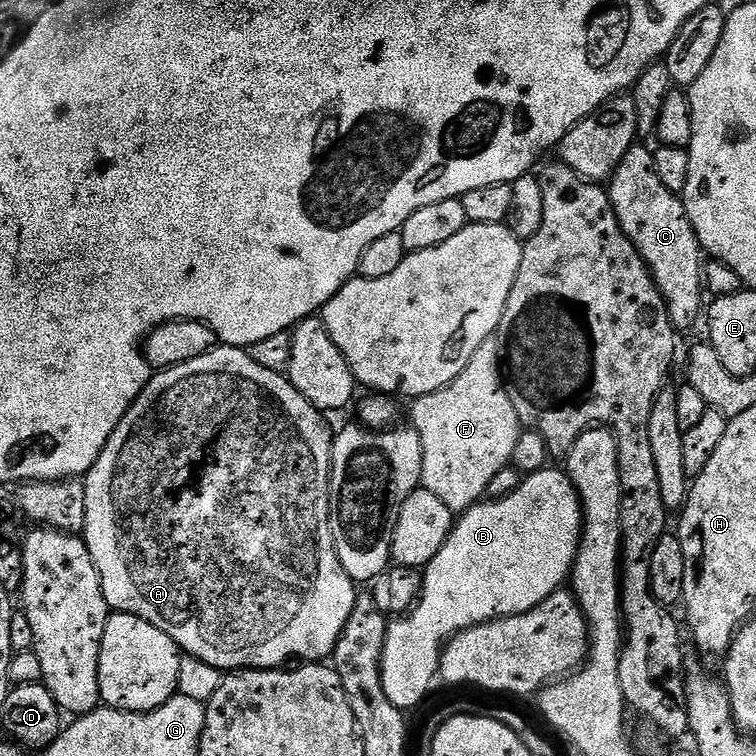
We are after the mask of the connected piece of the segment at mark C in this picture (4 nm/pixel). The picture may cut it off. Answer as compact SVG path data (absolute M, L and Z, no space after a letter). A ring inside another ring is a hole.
M633 144L624 155L618 170L607 181L606 191L626 238L630 238L647 262L656 280L656 288L664 295L672 325L677 333L684 334L687 328L702 320L702 249L690 226L683 199L677 193L666 190L658 174L654 174L653 149L643 148L642 144Z

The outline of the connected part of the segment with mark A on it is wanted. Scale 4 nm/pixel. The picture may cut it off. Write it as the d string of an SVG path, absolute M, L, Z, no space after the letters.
M217 346L211 352L202 354L190 362L182 362L173 368L166 368L157 371L153 375L152 381L142 390L142 394L130 406L128 413L118 422L114 434L106 442L98 462L89 470L87 476L83 477L84 489L86 490L86 526L82 533L82 539L87 544L94 566L100 575L102 582L102 594L106 598L109 609L112 612L125 612L134 614L150 626L158 626L162 634L169 636L180 648L181 653L198 658L210 666L221 670L243 670L245 668L278 668L287 665L289 662L320 662L325 658L331 657L334 646L346 626L346 618L350 618L350 610L354 610L354 602L358 595L357 585L346 574L342 562L336 553L334 538L330 530L328 521L328 477L332 474L332 442L334 439L333 429L328 429L325 413L307 400L303 394L292 384L287 375L283 372L266 370L254 362L254 358L248 356L247 351L242 348L233 348L231 346Z

